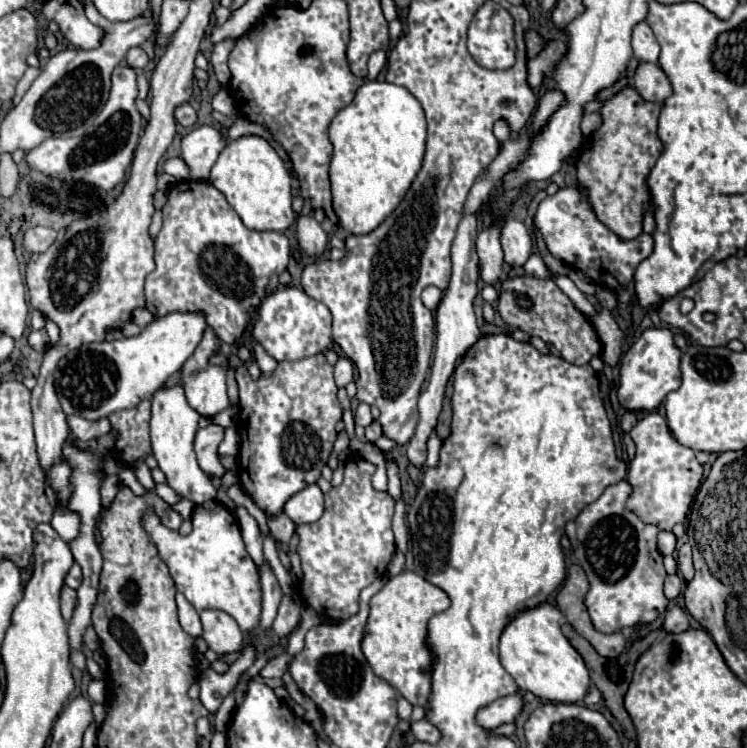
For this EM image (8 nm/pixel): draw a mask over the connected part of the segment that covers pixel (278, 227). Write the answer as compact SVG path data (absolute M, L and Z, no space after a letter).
M245 135L229 141L211 169L209 183L227 197L247 229L285 231L295 221L291 209L291 179L277 151L259 135Z

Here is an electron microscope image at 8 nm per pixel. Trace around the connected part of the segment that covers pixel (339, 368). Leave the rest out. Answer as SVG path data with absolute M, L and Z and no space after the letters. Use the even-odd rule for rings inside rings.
M341 357L334 365L334 379L338 388L346 387L353 381L354 365L351 365L349 359Z

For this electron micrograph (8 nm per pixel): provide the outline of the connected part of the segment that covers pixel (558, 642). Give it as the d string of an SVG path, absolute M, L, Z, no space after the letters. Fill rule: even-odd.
M539 603L535 607L519 611L501 633L501 665L515 679L519 689L531 691L543 699L577 703L583 701L589 689L589 671L581 655L571 647L561 633L559 619L563 613L551 603Z

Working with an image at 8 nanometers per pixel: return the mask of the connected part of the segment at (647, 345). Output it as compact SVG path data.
M651 327L631 345L621 359L619 379L619 403L629 411L653 411L673 389L681 385L681 349L673 341L673 333L667 327Z

